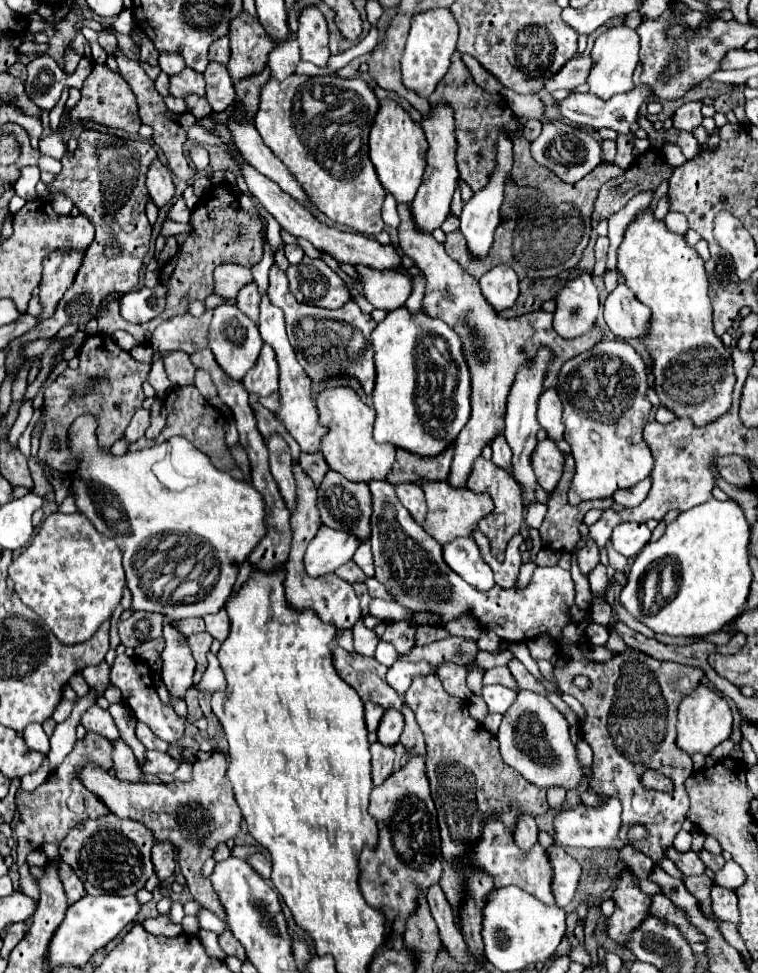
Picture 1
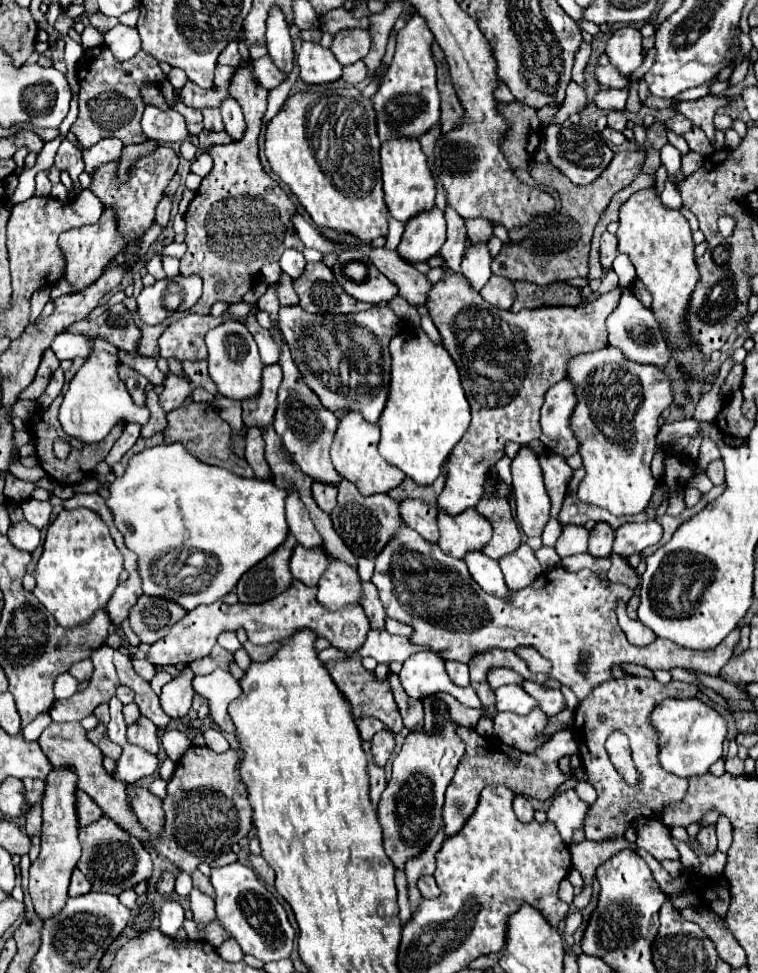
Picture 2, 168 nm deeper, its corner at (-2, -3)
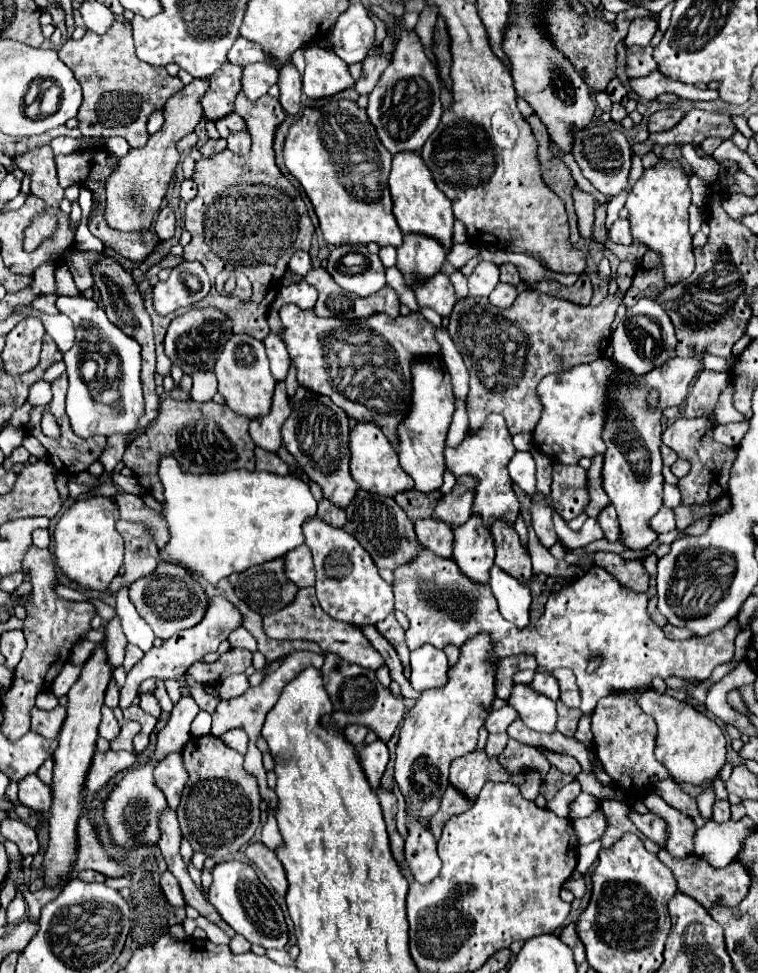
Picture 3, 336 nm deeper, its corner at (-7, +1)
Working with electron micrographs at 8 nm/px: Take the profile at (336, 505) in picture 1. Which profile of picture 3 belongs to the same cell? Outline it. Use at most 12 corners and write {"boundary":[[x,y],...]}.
{"boundary":[[359,489],[351,533],[377,567],[417,555],[413,523],[391,497]]}

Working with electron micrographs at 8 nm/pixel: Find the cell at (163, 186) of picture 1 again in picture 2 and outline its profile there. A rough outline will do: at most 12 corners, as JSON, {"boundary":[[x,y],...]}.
{"boundary":[[164,195],[156,209],[156,223],[166,227],[170,221],[170,199]]}

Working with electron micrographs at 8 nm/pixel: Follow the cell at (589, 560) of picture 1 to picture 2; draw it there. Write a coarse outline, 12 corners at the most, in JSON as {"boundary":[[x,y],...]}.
{"boundary":[[596,523],[590,531],[588,553],[608,557],[612,553],[614,529]]}

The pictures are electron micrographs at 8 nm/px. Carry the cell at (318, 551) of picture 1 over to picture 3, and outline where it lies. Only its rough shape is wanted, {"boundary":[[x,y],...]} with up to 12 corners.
{"boundary":[[305,543],[285,555],[297,587],[313,587],[313,557]]}

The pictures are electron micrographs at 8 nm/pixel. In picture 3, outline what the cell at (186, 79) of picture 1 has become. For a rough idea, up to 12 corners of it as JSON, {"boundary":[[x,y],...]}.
{"boundary":[[225,61],[201,97],[205,117],[233,111],[241,67]]}

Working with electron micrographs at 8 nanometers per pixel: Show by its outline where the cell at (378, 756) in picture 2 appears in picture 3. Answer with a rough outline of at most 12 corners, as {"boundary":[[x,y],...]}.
{"boundary":[[377,739],[359,751],[359,761],[377,789],[387,761],[387,743]]}

